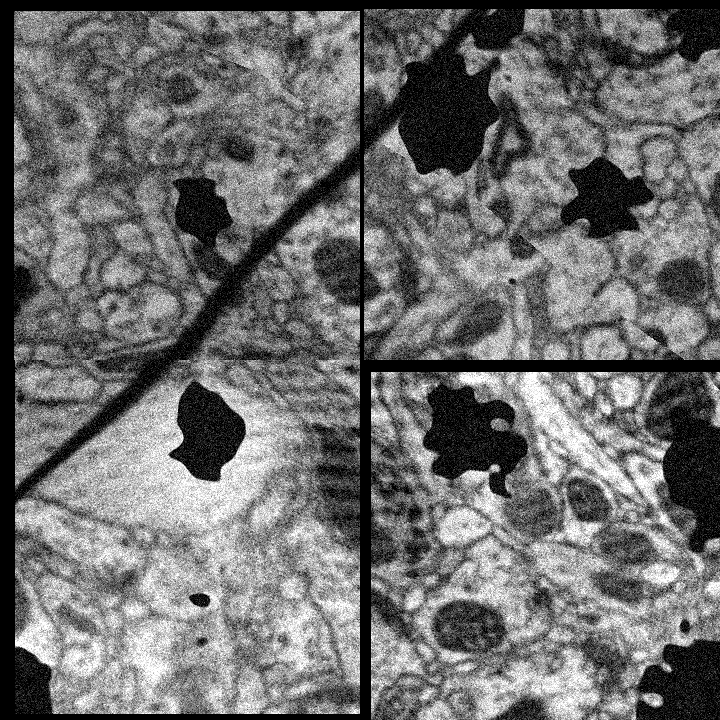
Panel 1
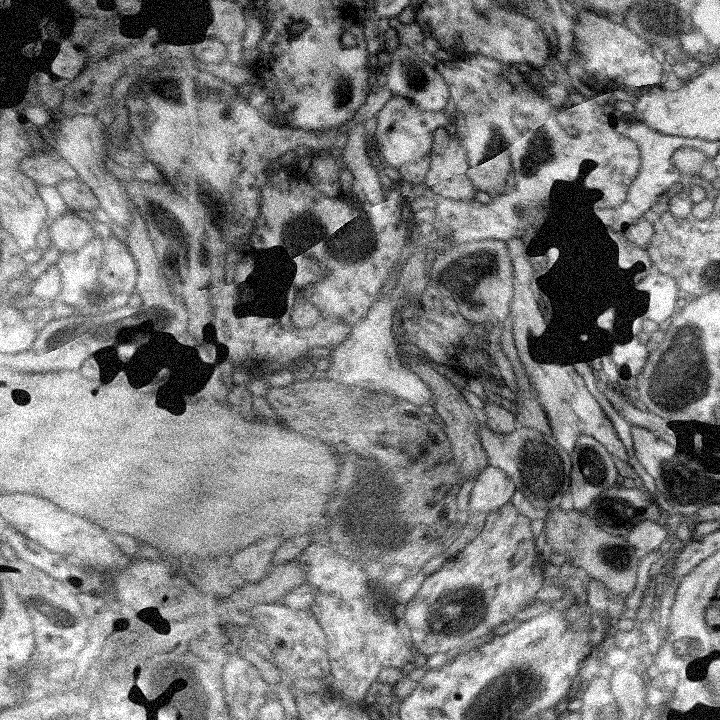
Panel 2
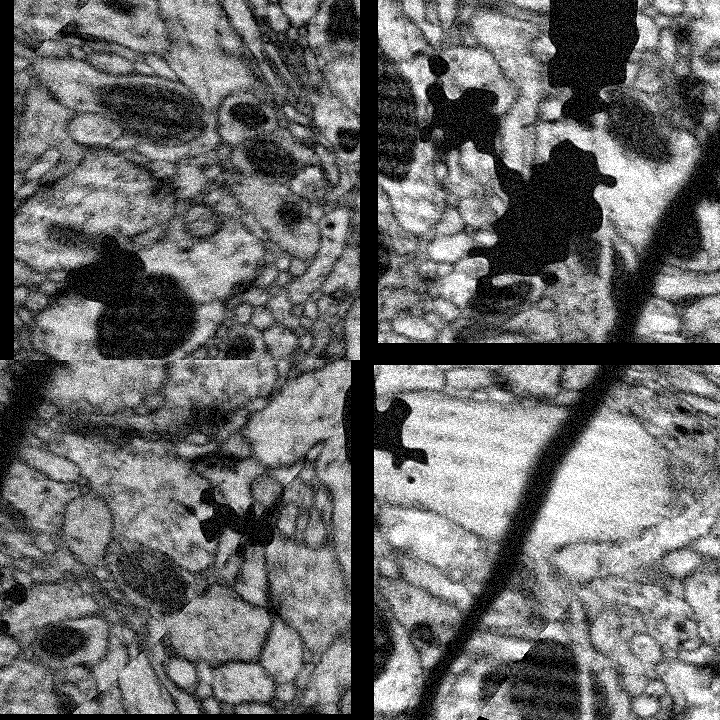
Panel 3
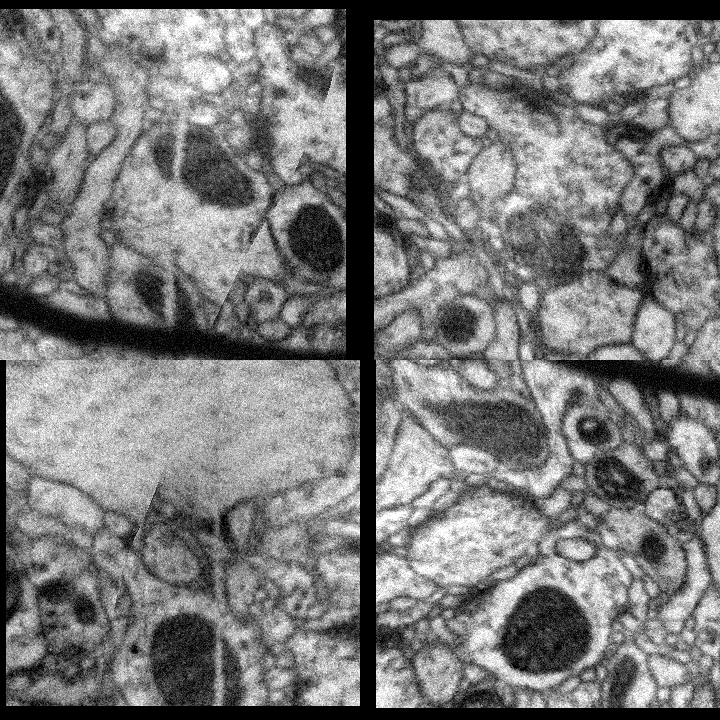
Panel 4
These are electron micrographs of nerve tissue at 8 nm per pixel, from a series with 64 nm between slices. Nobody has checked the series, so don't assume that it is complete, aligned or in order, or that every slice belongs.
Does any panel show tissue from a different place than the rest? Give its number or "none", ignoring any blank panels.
none

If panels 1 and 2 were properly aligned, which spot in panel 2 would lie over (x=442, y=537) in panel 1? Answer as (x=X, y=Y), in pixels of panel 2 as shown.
(x=468, y=507)

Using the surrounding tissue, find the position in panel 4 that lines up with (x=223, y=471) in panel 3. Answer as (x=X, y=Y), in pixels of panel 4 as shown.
(x=635, y=139)

